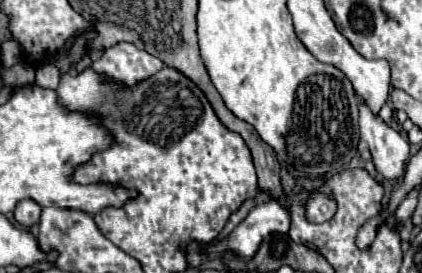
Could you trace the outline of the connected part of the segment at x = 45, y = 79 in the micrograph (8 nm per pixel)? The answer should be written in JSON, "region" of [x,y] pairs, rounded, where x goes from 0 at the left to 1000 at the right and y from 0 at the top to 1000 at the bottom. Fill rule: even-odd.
{"region":[[[104,234],[85,256],[85,308],[100,315],[100,322],[118,322],[118,330],[133,330],[137,315],[137,293],[142,293],[142,264],[128,234]]]}

